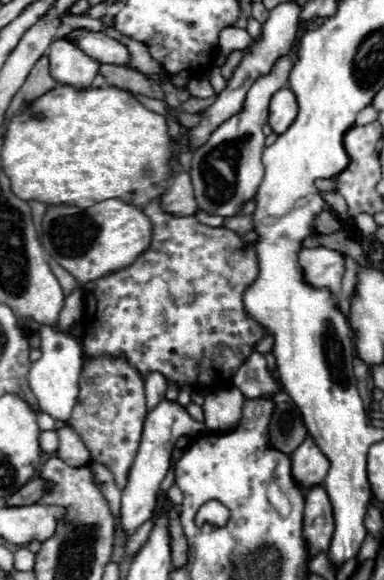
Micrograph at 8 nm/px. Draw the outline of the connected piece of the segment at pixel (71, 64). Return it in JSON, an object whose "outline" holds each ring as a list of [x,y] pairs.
{"outline":[[[58,37],[50,45],[50,73],[52,77],[74,89],[88,89],[92,79],[98,75],[100,63],[94,63],[88,55],[82,55],[74,43],[66,43],[66,39]]]}

